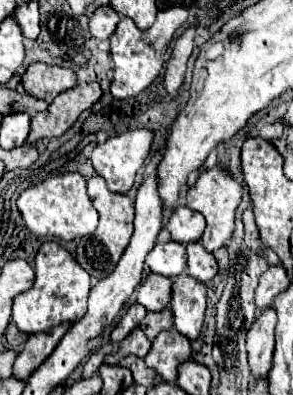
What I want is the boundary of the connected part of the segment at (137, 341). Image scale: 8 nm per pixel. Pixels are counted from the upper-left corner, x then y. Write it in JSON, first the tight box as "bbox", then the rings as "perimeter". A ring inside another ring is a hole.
{"bbox":[104,328,152,364],"perimeter":[[[134,328],[134,330],[120,342],[120,350],[118,350],[116,354],[106,356],[104,362],[108,362],[108,364],[118,364],[120,358],[124,358],[124,356],[128,356],[128,354],[136,354],[138,358],[144,358],[144,356],[148,354],[150,346],[152,346],[152,342],[146,338],[146,334],[144,334],[140,328]]]}

